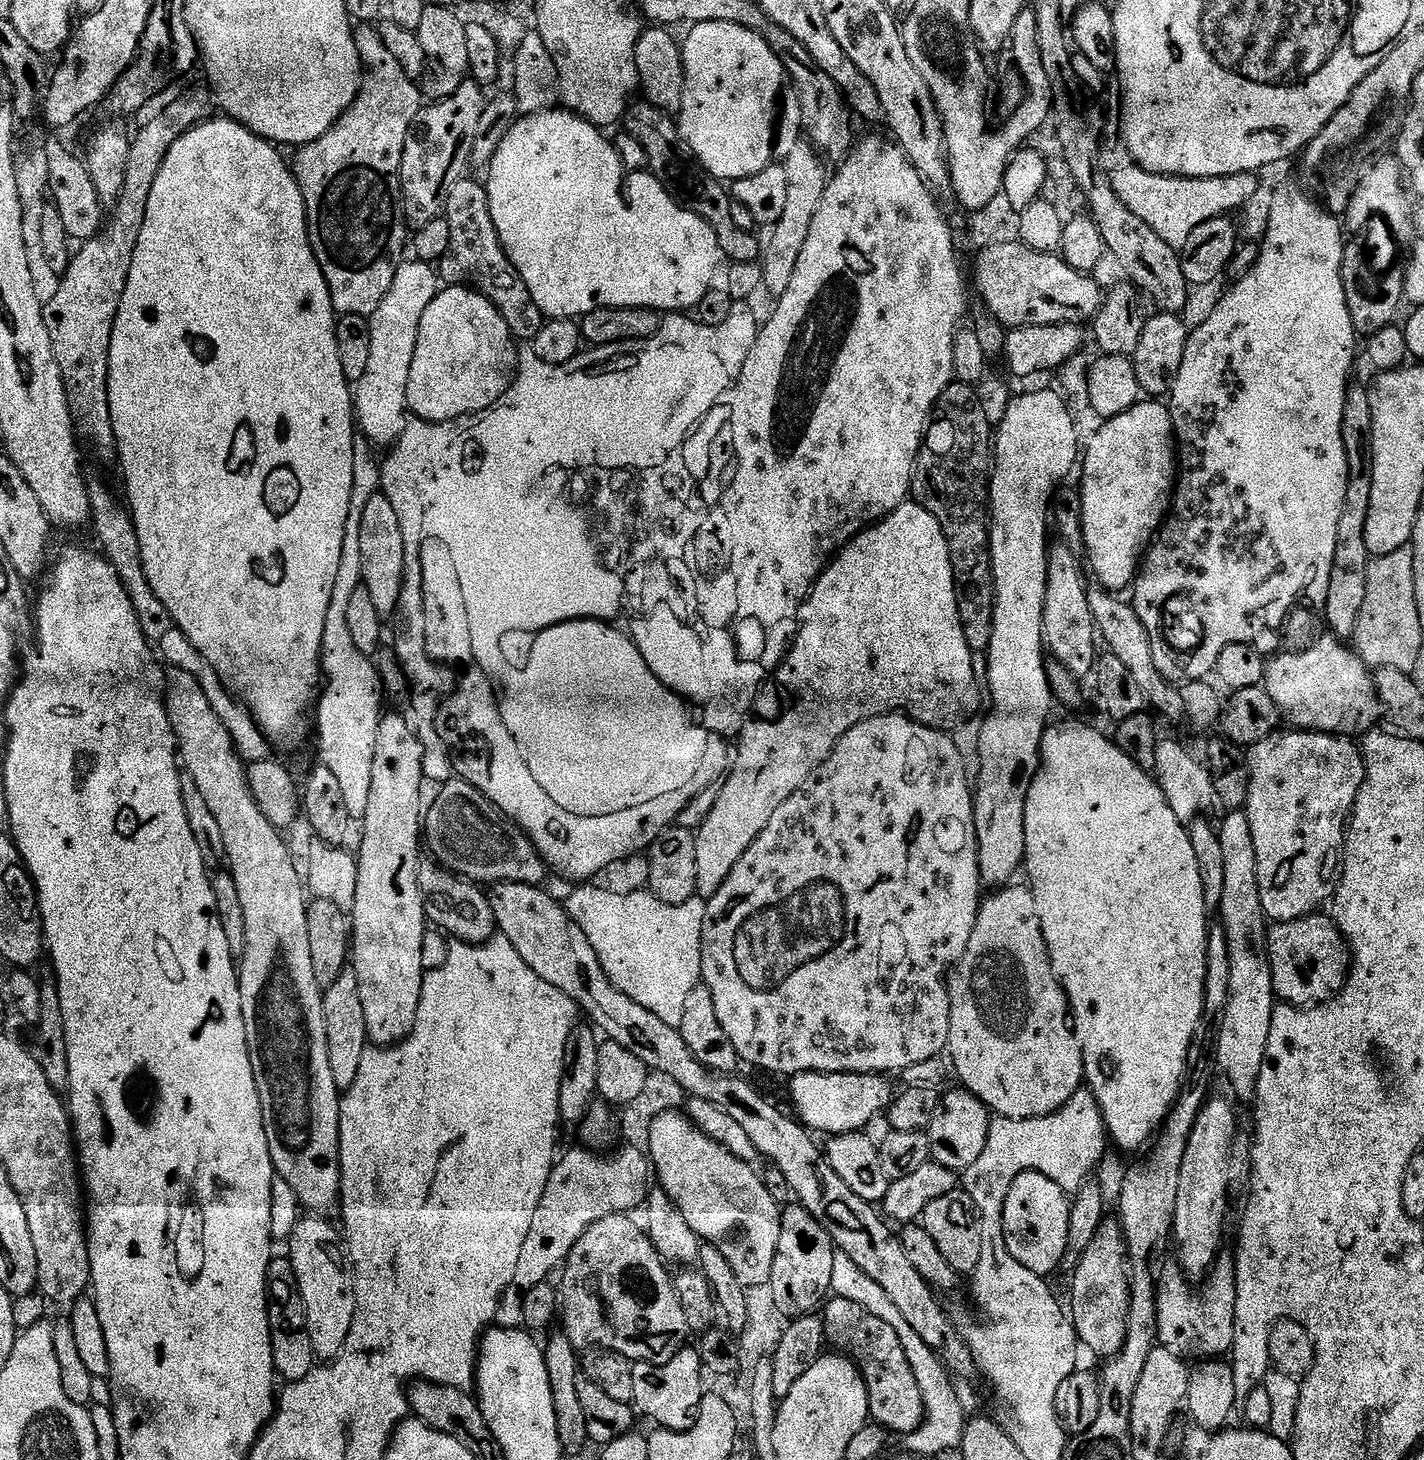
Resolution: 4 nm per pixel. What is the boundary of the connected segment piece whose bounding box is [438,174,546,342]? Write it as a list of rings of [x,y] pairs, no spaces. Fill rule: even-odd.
[[[471,175],[461,176],[454,186],[450,186],[448,202],[444,206],[444,216],[450,226],[450,246],[446,254],[438,262],[438,276],[445,285],[463,286],[474,292],[481,292],[492,305],[502,314],[506,326],[512,332],[513,337],[520,342],[530,342],[540,333],[546,318],[541,314],[530,298],[530,290],[526,290],[526,282],[516,273],[516,267],[510,262],[505,254],[502,242],[498,238],[498,230],[492,221],[490,214],[490,202],[488,201],[488,190],[483,183],[471,180]]]

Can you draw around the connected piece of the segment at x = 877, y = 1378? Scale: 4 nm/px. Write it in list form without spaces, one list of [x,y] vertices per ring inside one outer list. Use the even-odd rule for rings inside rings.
[[[837,1295],[823,1305],[822,1319],[825,1341],[833,1344],[836,1347],[833,1349],[848,1357],[860,1371],[868,1391],[869,1417],[889,1433],[918,1431],[924,1420],[922,1390],[918,1390],[918,1378],[914,1378],[914,1370],[910,1370],[910,1362],[906,1362],[906,1350],[902,1350],[894,1326],[882,1322],[882,1318],[874,1318],[874,1314],[858,1306],[858,1302]]]

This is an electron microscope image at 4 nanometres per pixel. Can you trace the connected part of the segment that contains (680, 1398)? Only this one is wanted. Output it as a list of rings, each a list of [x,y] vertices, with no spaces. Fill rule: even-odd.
[[[685,1346],[670,1362],[661,1364],[633,1363],[634,1398],[632,1404],[641,1417],[649,1416],[653,1425],[669,1428],[671,1432],[685,1432],[694,1426],[700,1413],[700,1403],[704,1401],[706,1371],[700,1361],[700,1353],[695,1347]]]

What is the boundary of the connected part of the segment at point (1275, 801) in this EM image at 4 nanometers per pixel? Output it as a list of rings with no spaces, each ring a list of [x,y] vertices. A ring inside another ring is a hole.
[[[1277,730],[1262,742],[1251,745],[1246,752],[1248,770],[1248,798],[1246,811],[1250,822],[1250,834],[1254,834],[1254,854],[1258,858],[1258,894],[1262,898],[1262,910],[1272,922],[1297,920],[1311,916],[1319,904],[1327,905],[1336,895],[1338,877],[1342,871],[1342,853],[1346,843],[1346,825],[1349,823],[1352,807],[1356,804],[1356,795],[1364,781],[1364,758],[1359,747],[1351,739],[1333,736],[1327,732],[1309,732],[1307,730]]]

